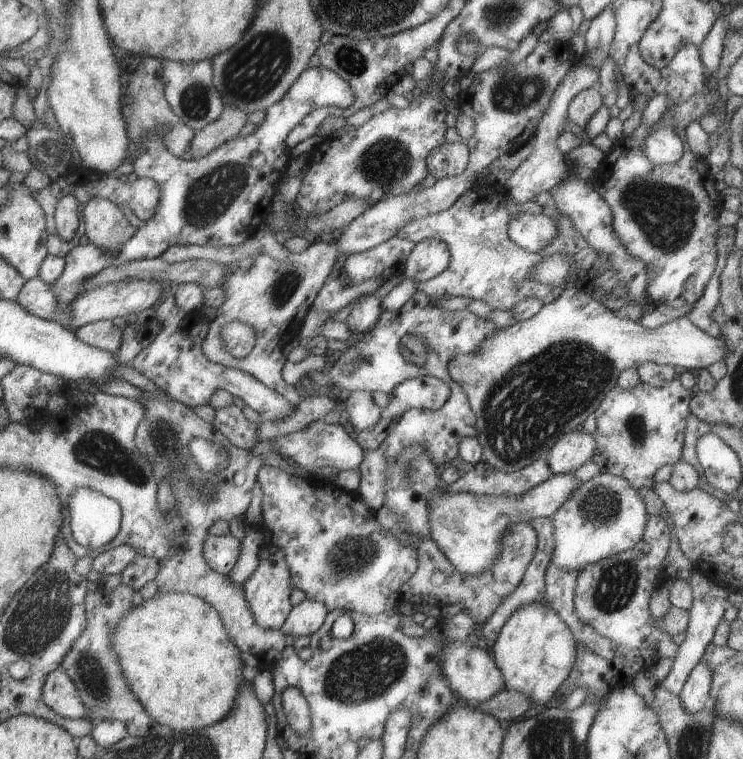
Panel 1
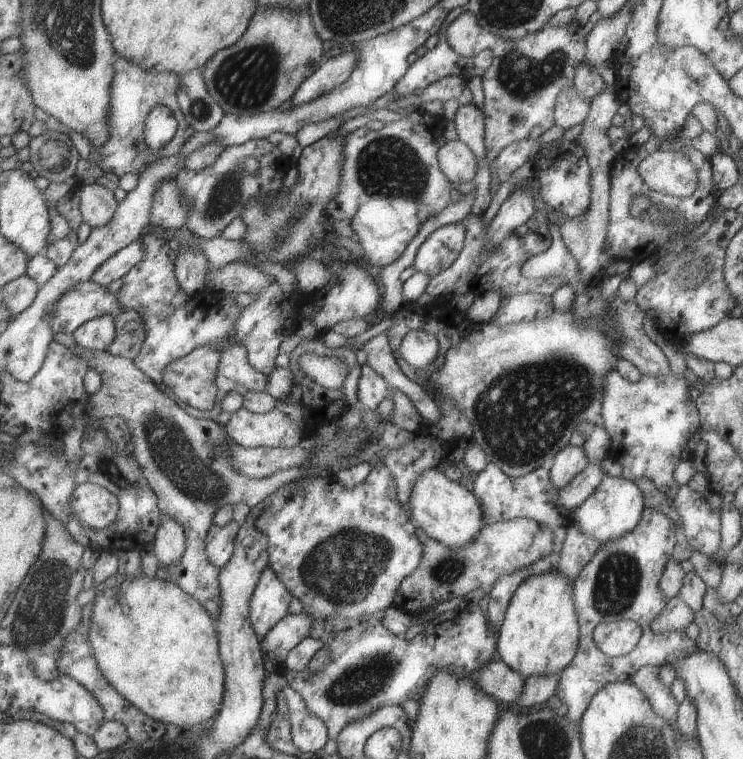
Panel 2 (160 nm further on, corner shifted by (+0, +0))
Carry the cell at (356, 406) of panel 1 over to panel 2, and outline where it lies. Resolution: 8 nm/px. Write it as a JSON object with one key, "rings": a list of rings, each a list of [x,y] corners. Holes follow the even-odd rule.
{"rings":[[[366,363],[360,366],[360,377],[356,389],[358,403],[369,410],[374,410],[377,403],[388,397],[390,392],[385,380]]]}

